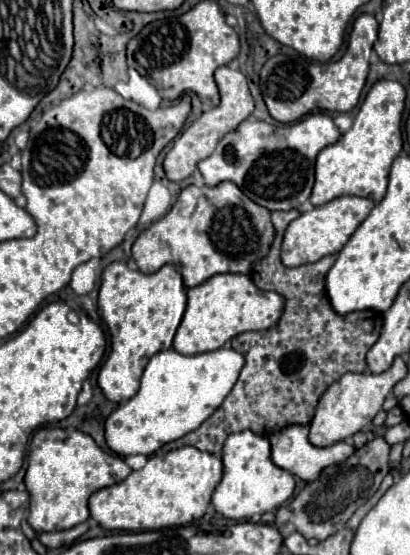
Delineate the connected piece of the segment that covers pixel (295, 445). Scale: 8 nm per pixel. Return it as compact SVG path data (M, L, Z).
M288 426L288 428L280 430L280 434L272 434L270 444L272 444L274 464L288 470L290 474L302 478L306 484L314 482L328 466L334 466L336 462L344 462L344 458L350 458L356 450L352 444L346 444L346 442L338 442L328 448L316 448L308 442L308 426Z

